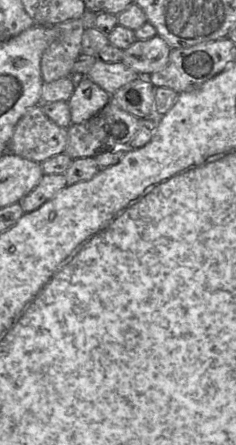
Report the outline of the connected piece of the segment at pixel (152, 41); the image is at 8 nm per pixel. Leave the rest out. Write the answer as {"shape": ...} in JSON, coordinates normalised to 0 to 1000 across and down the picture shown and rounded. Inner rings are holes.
{"shape":[[[678,81],[581,90],[525,112],[513,135],[534,148],[589,166],[627,173],[686,157],[712,142],[725,106]]]}

